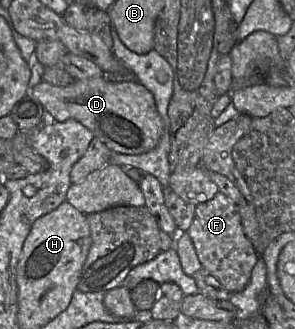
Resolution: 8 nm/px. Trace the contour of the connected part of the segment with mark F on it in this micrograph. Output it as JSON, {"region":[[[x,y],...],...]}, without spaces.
{"region":[[[218,191],[211,200],[196,205],[194,218],[187,233],[193,241],[202,266],[230,293],[243,291],[261,256],[244,233],[238,205]]]}

